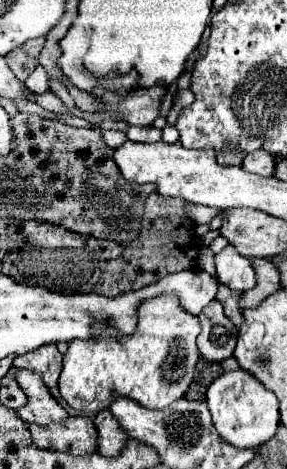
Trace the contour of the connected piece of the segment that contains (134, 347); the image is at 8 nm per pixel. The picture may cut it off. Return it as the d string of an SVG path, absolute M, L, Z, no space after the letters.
M158 296L158 298L146 300L146 304L140 304L138 328L132 336L116 336L116 330L106 324L94 324L94 332L100 338L72 340L64 356L64 368L60 374L60 394L62 394L62 400L66 400L76 412L92 414L94 418L98 412L110 408L108 404L112 404L118 398L130 398L150 410L164 410L174 400L184 398L184 394L188 392L194 380L196 362L200 358L196 348L200 322L198 322L198 316L192 316L180 308L180 302L176 300L176 296Z

